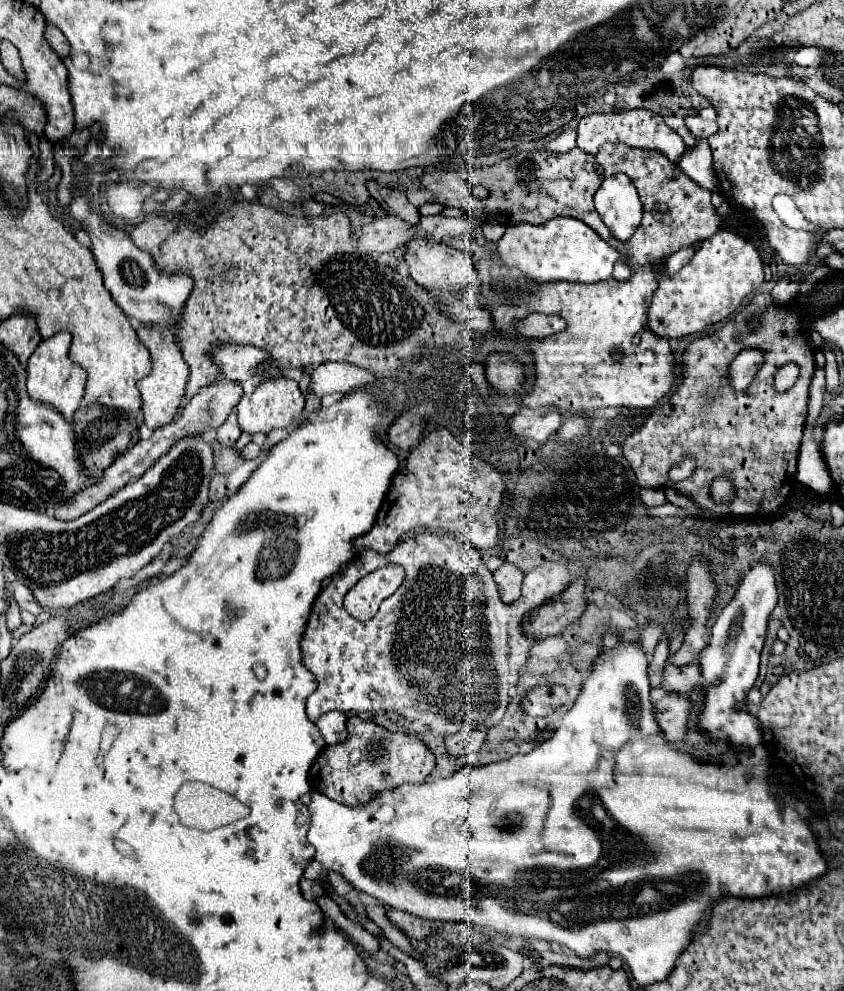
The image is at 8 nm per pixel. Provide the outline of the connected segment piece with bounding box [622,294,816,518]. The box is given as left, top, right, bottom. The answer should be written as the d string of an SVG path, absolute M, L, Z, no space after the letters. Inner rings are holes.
M758 294L752 298L752 302L736 314L732 320L728 320L722 328L718 328L712 336L704 336L696 342L692 342L684 354L684 380L680 388L664 402L660 404L648 420L626 438L622 452L626 460L630 462L630 468L634 470L638 482L642 488L664 488L672 486L682 496L692 500L698 508L712 512L716 516L736 516L736 518L748 518L748 516L766 516L780 510L780 506L786 502L794 476L796 476L796 460L798 460L798 448L802 440L802 430L806 422L806 410L808 410L808 388L812 382L812 374L816 370L814 366L814 348L810 340L806 338L808 332L801 326L798 312L787 309L770 300L770 294ZM758 316L758 330L750 328L750 320ZM740 336L740 342L734 342L734 338ZM742 348L760 348L766 352L764 366L758 370L754 382L742 390L732 392L732 388L724 380L724 372L728 368L728 360L736 356ZM786 362L796 362L800 366L800 376L796 384L788 392L776 392L772 382L774 374L780 366ZM684 456L692 456L696 460L696 468L690 478L682 482L670 482L668 470L680 462ZM726 474L736 484L736 500L732 504L714 504L710 500L710 484L714 478Z

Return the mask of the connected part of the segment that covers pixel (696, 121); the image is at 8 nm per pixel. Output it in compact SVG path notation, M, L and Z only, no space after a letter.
M698 114L686 116L684 122L686 122L686 128L692 132L692 136L696 136L696 138L708 138L708 136L712 136L718 130L716 122L706 122Z

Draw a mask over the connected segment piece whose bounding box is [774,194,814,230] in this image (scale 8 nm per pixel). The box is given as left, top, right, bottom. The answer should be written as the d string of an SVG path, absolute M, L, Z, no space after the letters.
M786 194L776 196L776 204L774 210L778 212L778 216L782 218L784 224L793 229L814 230L814 226L802 216L802 212L792 202L792 198L788 198Z

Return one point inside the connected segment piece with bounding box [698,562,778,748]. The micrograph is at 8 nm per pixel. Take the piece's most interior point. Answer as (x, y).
(730, 663)

